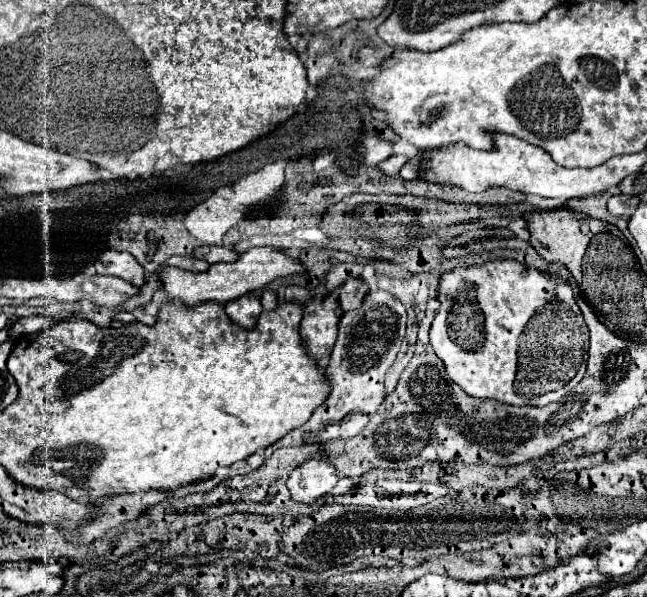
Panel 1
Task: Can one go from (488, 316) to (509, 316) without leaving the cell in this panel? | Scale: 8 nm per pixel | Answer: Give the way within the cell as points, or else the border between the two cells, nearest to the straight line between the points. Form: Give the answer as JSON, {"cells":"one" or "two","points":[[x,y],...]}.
{"cells":"one","points":[[501,313]]}

